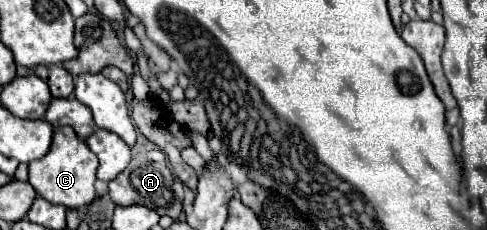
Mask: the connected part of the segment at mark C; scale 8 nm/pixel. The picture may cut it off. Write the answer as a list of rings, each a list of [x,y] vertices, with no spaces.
[[[61,126],[55,128],[49,152],[41,160],[29,162],[29,184],[39,196],[53,204],[61,204],[65,208],[83,208],[95,200],[95,170],[97,156],[93,156],[87,144],[77,138],[73,128]]]

